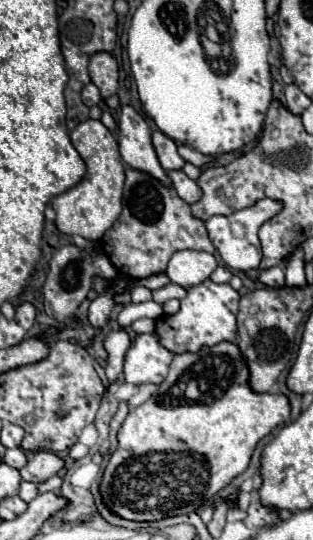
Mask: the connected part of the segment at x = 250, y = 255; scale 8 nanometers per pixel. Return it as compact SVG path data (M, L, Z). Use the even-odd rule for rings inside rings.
M243 209L243 211L229 215L229 217L211 217L211 219L205 221L207 233L209 233L215 249L219 251L223 263L231 269L247 271L247 269L257 267L259 261L261 261L261 243L259 243L257 231L249 231L249 225L255 223L251 219L253 219L251 213L247 213L247 209Z

